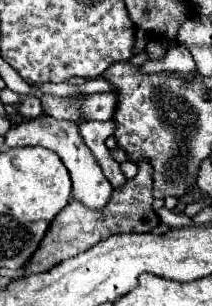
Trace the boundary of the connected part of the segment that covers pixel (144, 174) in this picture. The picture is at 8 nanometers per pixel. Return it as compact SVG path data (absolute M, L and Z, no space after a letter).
M146 158L138 164L138 174L120 190L112 192L112 198L108 206L100 212L88 210L78 202L68 204L50 224L44 240L40 242L40 248L34 252L30 262L26 264L26 274L36 274L50 270L52 266L60 264L62 260L76 256L80 252L90 250L96 242L106 240L114 234L126 234L126 232L152 232L152 228L158 224L158 214L152 208L152 166Z

